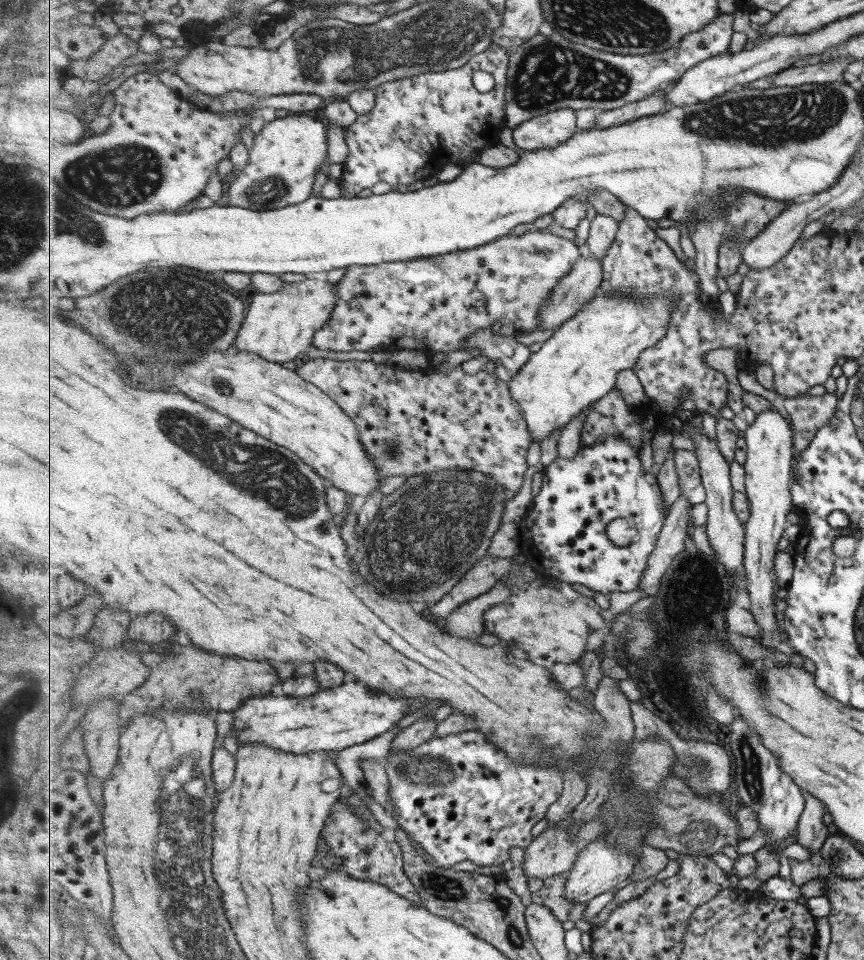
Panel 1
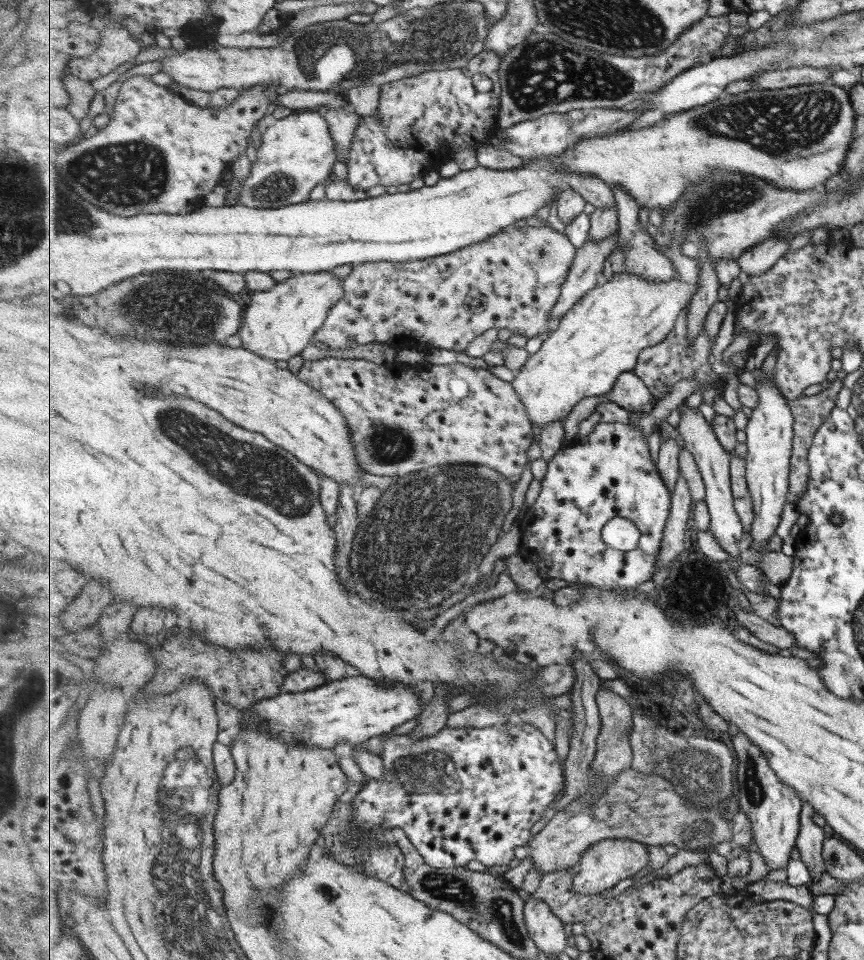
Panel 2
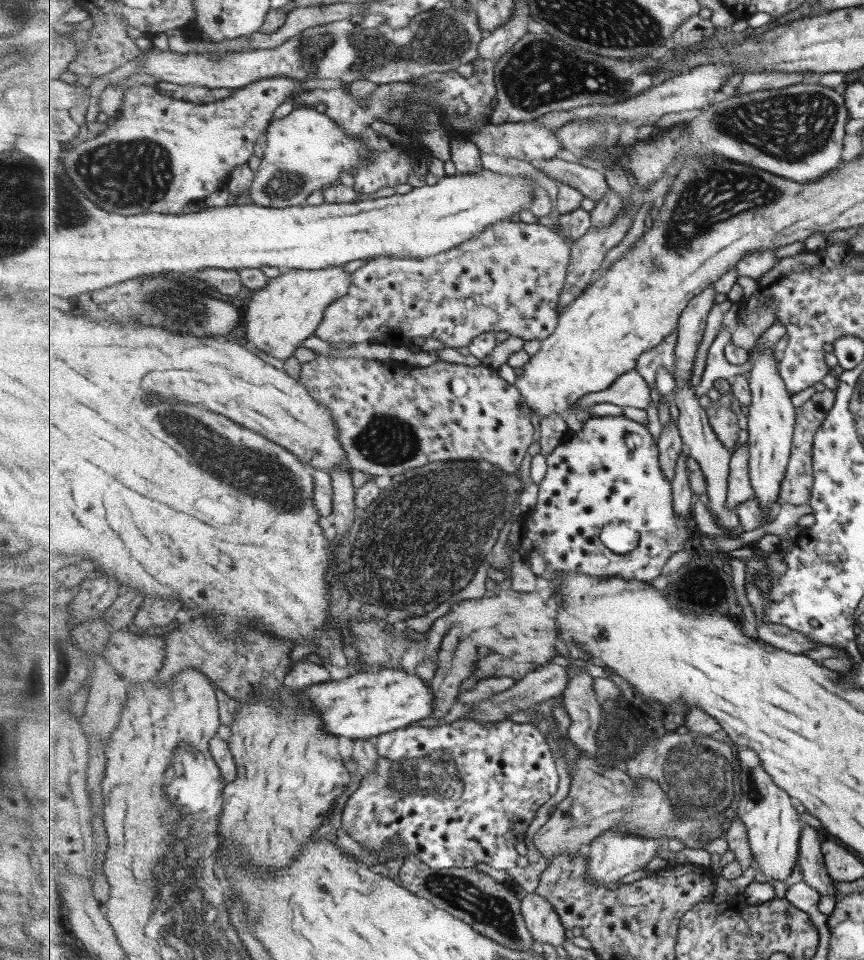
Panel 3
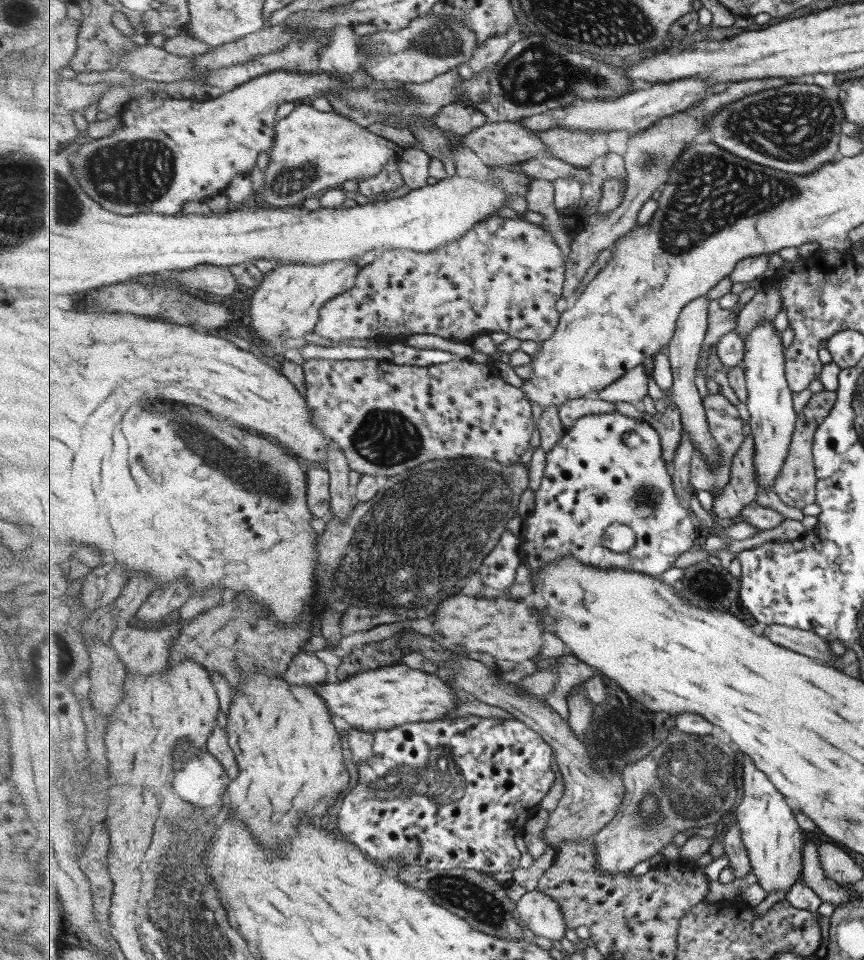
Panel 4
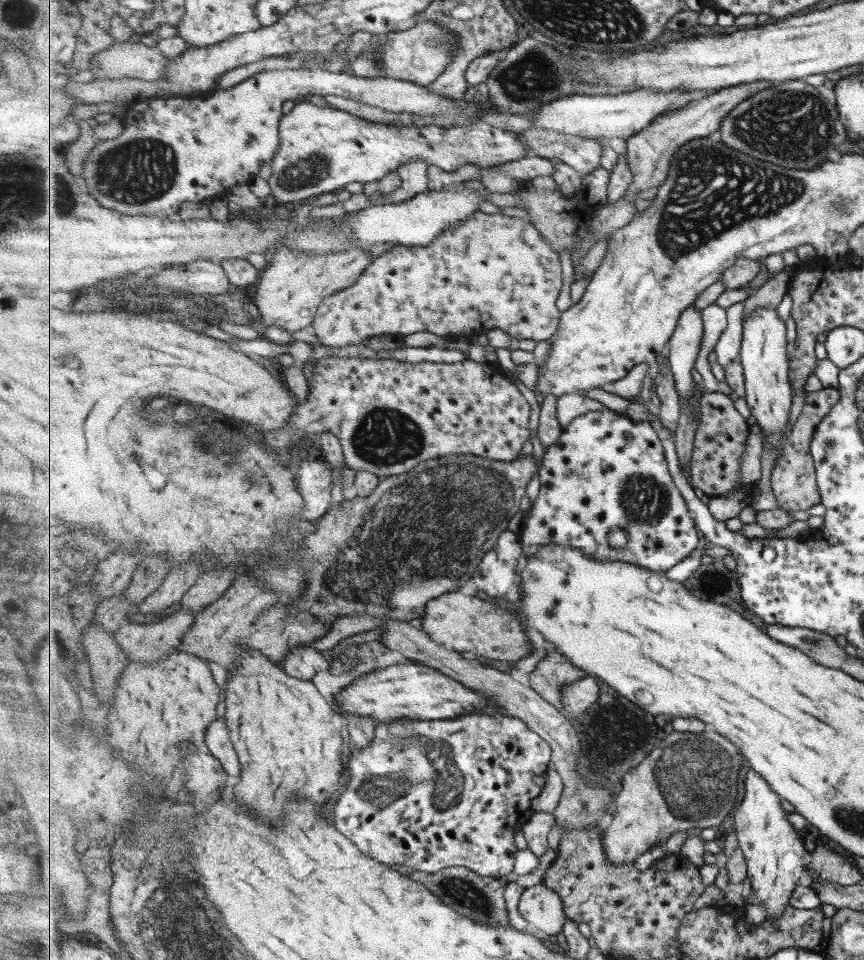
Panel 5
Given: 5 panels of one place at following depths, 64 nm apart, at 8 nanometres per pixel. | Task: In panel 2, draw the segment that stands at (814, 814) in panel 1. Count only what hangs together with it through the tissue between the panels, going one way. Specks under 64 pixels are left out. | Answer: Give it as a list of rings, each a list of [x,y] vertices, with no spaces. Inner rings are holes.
[[[803,801],[803,812],[801,812],[801,832],[797,839],[796,848],[799,851],[801,861],[807,863],[807,868],[811,871],[810,885],[817,886],[822,870],[821,848],[826,839],[828,830],[821,828],[813,822],[811,816],[815,814],[811,803]]]

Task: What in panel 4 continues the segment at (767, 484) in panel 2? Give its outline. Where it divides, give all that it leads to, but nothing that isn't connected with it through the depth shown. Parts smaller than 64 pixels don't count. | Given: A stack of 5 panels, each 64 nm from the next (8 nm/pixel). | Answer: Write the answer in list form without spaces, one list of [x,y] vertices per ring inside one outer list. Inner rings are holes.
[[[761,320],[759,324],[749,332],[749,340],[744,344],[743,366],[749,393],[746,406],[750,413],[750,430],[755,438],[758,486],[773,491],[789,456],[799,414],[793,408],[793,391],[786,376],[786,348],[781,344],[781,332],[775,330],[773,320]]]

